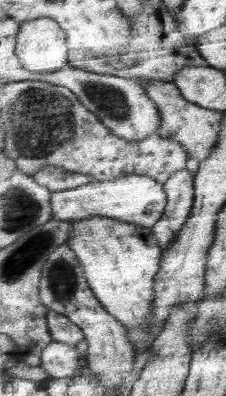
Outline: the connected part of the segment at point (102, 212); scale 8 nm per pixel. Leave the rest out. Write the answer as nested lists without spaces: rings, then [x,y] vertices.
[[[132,174],[115,180],[97,181],[93,182],[93,184],[80,186],[79,188],[54,192],[52,205],[55,218],[64,221],[80,221],[94,216],[102,216],[122,219],[132,226],[143,225],[146,227],[154,227],[165,216],[165,213],[168,212],[168,190],[163,182],[149,175]]]

